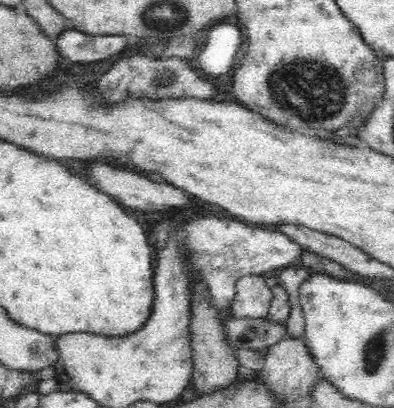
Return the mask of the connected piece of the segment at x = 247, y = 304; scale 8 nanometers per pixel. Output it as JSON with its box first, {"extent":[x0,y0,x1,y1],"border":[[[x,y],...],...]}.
{"extent":[231,274,272,318],"border":[[[247,274],[236,282],[235,300],[231,303],[233,317],[261,318],[268,315],[272,299],[272,288],[265,283],[265,277]]]}

